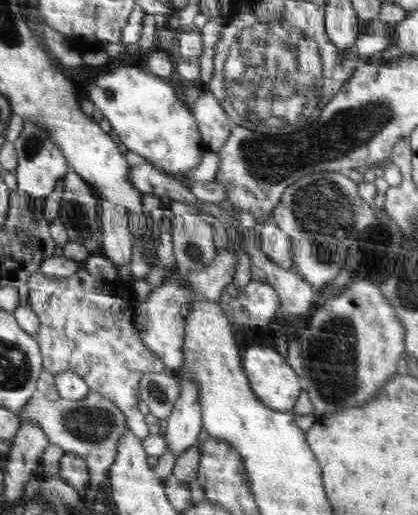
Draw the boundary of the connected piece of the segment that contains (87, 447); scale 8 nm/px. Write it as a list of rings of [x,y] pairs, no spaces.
[[[91,392],[83,400],[70,401],[64,398],[51,400],[36,393],[26,407],[17,413],[19,421],[31,419],[44,432],[49,443],[59,445],[67,453],[84,458],[89,469],[89,488],[98,493],[98,485],[108,478],[109,467],[116,459],[120,436],[125,432],[127,416],[111,398]]]

